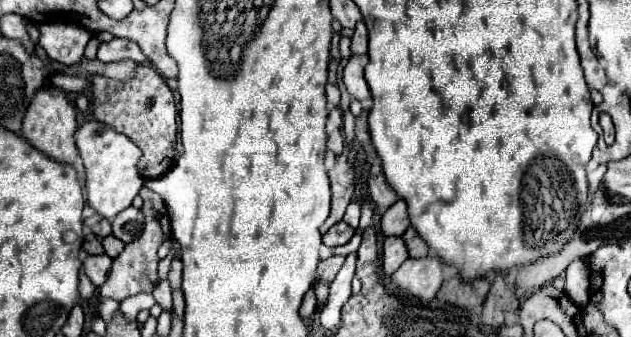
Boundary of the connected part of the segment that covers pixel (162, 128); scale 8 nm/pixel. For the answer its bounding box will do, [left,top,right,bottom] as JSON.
[90,66,176,178]

